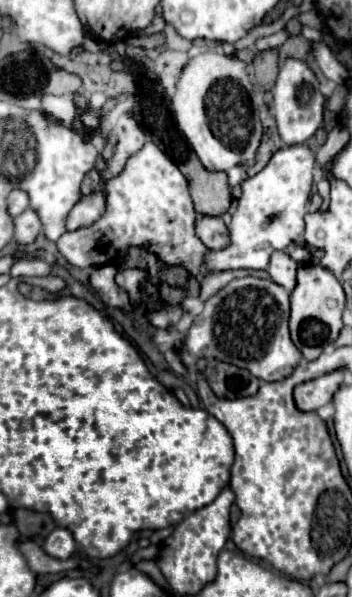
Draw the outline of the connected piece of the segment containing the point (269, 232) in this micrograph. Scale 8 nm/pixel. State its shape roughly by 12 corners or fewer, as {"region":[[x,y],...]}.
{"region":[[278,150],[242,182],[230,244],[202,272],[266,270],[304,232],[314,152]]}

